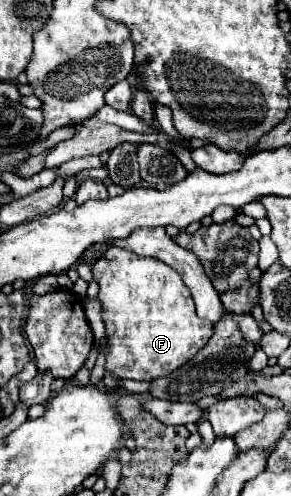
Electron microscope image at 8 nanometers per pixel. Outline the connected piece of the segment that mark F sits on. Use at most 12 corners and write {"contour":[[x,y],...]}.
{"contour":[[113,245],[93,265],[105,367],[151,381],[213,333],[179,273]]}

